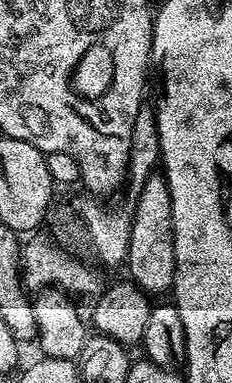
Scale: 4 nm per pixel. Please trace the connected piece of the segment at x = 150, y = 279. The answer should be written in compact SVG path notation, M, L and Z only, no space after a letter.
M154 173L145 180L134 202L132 237L125 260L128 276L134 285L155 296L170 292L175 275L174 219L171 215L170 191L162 174Z

